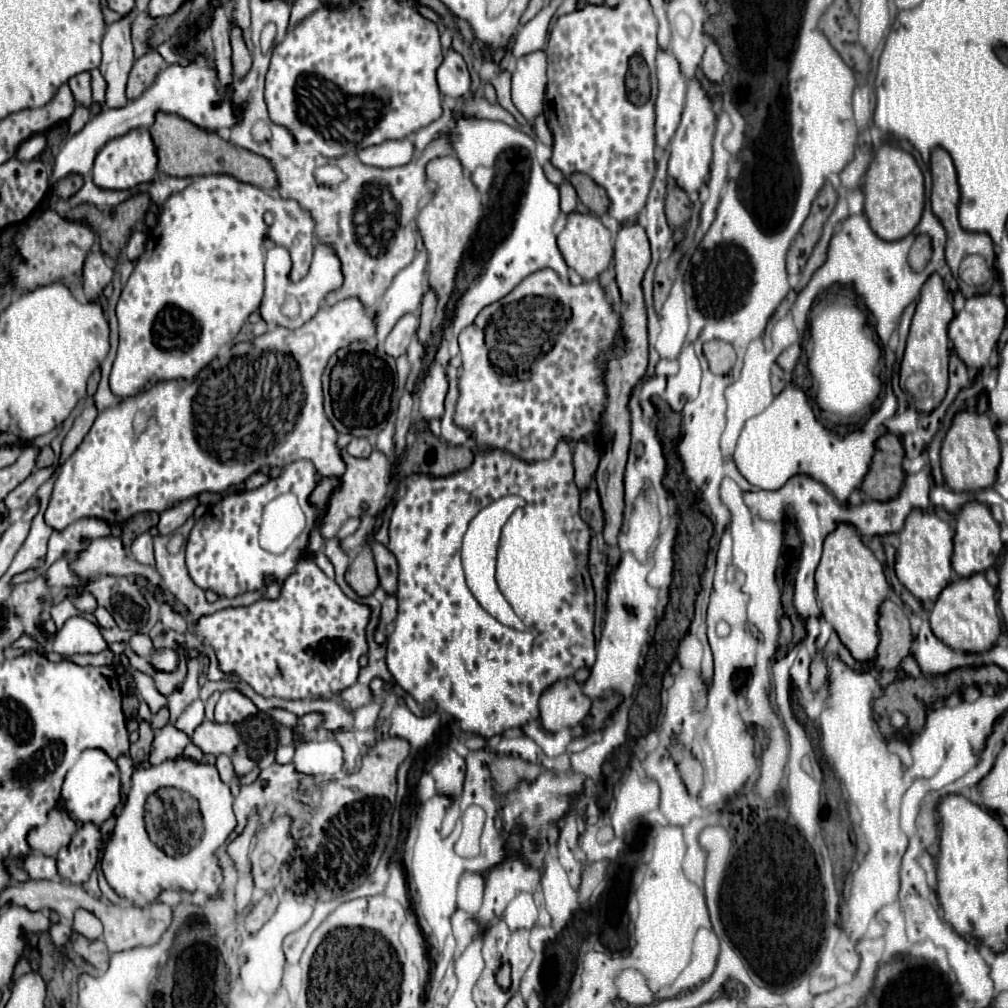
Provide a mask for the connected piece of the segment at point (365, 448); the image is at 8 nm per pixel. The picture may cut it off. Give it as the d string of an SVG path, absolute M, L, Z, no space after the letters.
M352 439L346 451L354 457L368 457L372 453L372 445L368 443L368 439Z

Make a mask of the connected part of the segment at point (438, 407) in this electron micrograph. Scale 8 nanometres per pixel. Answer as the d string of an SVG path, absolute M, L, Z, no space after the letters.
M434 365L420 389L420 417L430 421L430 419L440 419L444 411L444 397L448 391L448 381L446 381L446 371L438 365Z

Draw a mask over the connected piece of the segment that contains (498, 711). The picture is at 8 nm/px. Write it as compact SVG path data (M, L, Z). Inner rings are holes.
M558 443L554 455L548 461L536 461L536 463L524 463L522 459L514 457L512 453L494 449L494 451L478 451L474 463L464 469L458 471L450 477L428 477L428 475L412 475L406 479L406 493L398 499L392 519L390 519L390 543L388 549L396 555L400 573L398 573L398 617L394 623L394 631L388 639L388 655L386 655L386 663L390 673L394 675L396 683L414 697L416 703L424 705L424 707L436 707L442 709L446 713L450 713L460 729L464 733L472 733L472 735L480 735L484 739L490 739L494 735L504 733L506 729L514 729L514 727L524 727L528 721L534 721L540 717L538 713L538 699L540 695L552 687L556 681L560 679L568 679L574 675L576 669L580 667L592 667L594 665L594 657L596 657L596 647L594 647L594 589L592 589L592 579L590 579L590 571L588 571L588 541L590 541L590 529L588 525L582 521L580 513L580 489L574 483L574 465L572 465L572 447L570 443ZM504 495L520 495L526 505L518 507L520 511L514 511L514 515L510 515L508 523L502 527L502 539L498 543L498 563L496 563L496 583L500 593L508 599L508 603L512 605L512 609L516 611L516 615L524 621L526 627L538 627L538 631L516 631L512 627L506 627L502 623L498 623L488 611L484 611L480 607L480 603L474 599L474 595L470 593L470 589L466 587L464 581L464 571L460 565L460 539L466 533L466 527L470 523L470 519L486 505L490 505L494 499L500 499Z

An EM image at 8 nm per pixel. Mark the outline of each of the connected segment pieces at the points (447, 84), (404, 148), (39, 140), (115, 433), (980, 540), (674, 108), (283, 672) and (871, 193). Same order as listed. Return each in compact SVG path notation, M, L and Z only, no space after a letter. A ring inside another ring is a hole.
M450 49L444 55L442 65L438 67L438 85L442 95L454 97L454 99L462 99L470 91L472 77L466 67L466 61L458 51Z
M396 139L396 141L386 141L374 147L366 147L358 153L360 161L366 165L374 167L400 167L406 165L414 159L414 143L406 139Z
M34 135L30 139L26 139L26 143L22 143L22 147L16 151L16 157L20 161L32 161L36 159L42 151L46 149L46 139L42 135Z
M350 297L332 307L320 307L300 329L274 327L252 341L234 345L224 355L218 355L200 373L198 381L158 381L148 391L126 397L116 407L100 411L90 433L60 467L44 521L56 531L84 517L118 525L138 513L162 513L204 491L222 493L230 485L244 483L260 467L284 467L296 459L310 459L322 477L340 477L346 465L336 445L338 431L334 431L334 425L324 413L322 371L334 351L374 335L374 311L366 309L360 299ZM140 411L152 411L154 417L148 419L146 429L136 437L134 417Z
M968 503L958 513L956 521L956 535L954 535L954 555L952 555L952 567L958 577L970 577L976 573L984 573L986 569L994 567L1000 553L1004 549L1004 543L1000 541L1000 525L992 519L990 509L982 503Z
M658 51L656 55L658 71L658 99L656 99L656 147L666 149L676 133L680 115L686 99L686 79L680 73L678 61L668 51Z
M302 559L296 571L282 583L280 595L276 599L260 599L248 607L228 607L214 615L198 617L192 627L194 633L208 641L218 657L218 667L226 675L236 675L248 683L262 697L280 697L280 699L310 699L318 695L340 693L346 687L354 685L360 673L360 657L368 653L366 625L370 621L370 607L352 601L344 595L338 583L326 577L312 559ZM324 653L326 659L318 661L316 655Z
M882 145L866 171L864 179L864 213L872 227L872 231L886 241L898 241L912 233L912 229L918 225L924 209L924 177L916 163L916 159L892 145Z

